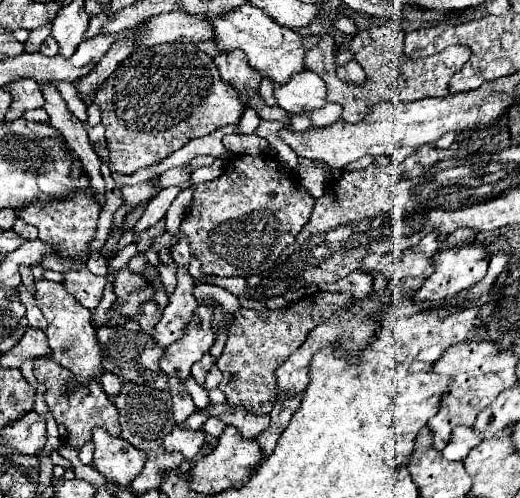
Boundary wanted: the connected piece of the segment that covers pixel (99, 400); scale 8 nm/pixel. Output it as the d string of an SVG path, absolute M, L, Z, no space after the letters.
M35 359L33 371L35 371L37 381L41 385L45 385L45 403L59 425L63 443L67 443L75 449L81 449L83 443L87 443L91 439L93 427L103 427L111 435L119 437L121 429L119 429L119 415L115 411L115 405L107 399L105 391L101 389L101 385L95 379L91 379L89 385L81 385L79 381L75 381L75 375L69 369L61 367L53 359Z

